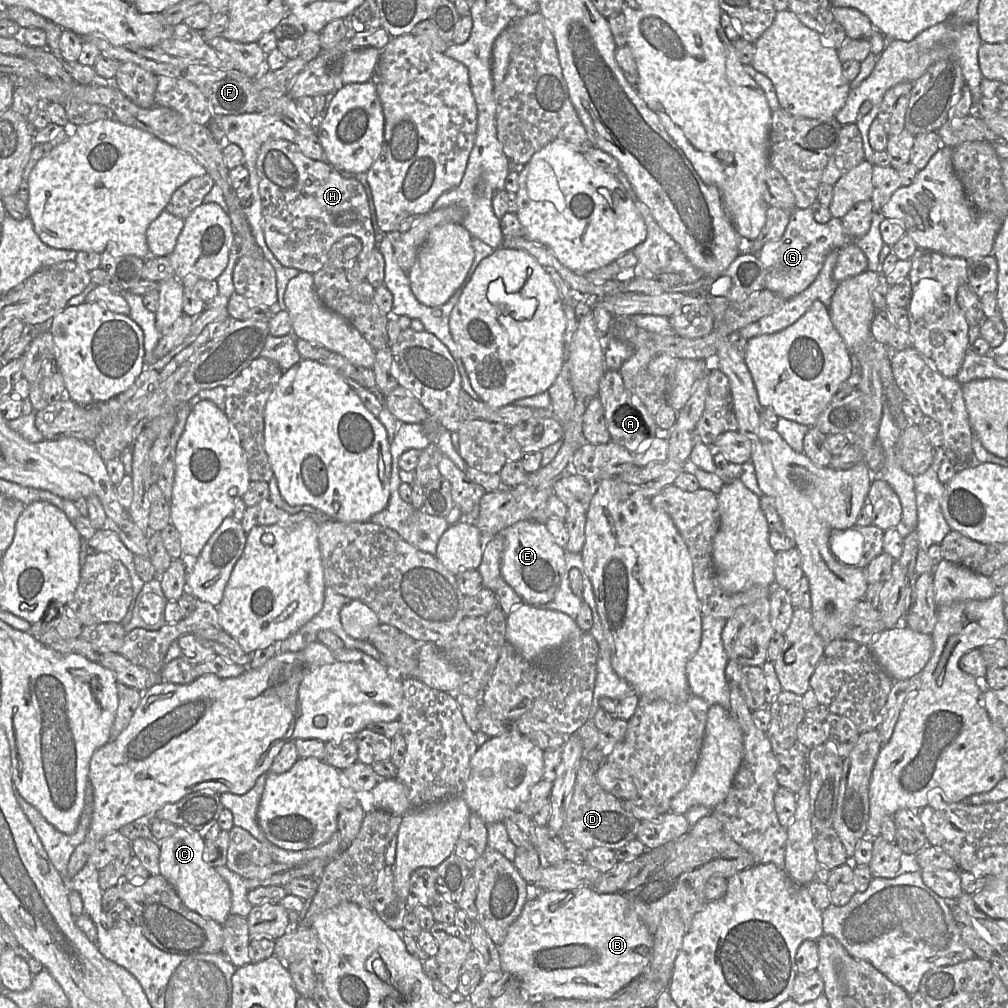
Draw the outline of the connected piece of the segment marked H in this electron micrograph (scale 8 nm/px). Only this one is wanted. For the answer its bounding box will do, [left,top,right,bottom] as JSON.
[257,140,376,283]

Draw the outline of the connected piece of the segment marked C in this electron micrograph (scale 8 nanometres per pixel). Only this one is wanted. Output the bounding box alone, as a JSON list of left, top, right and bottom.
[160,827,232,925]

